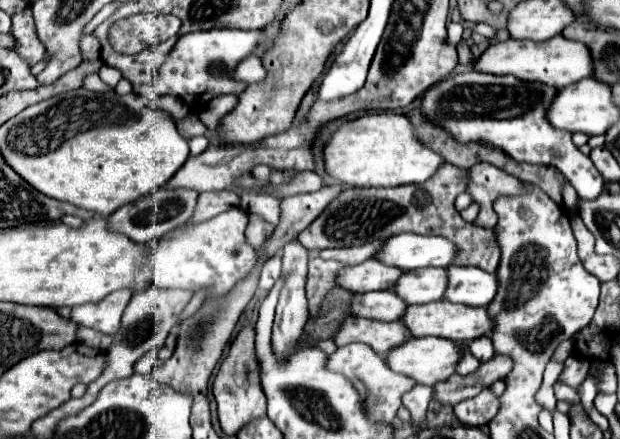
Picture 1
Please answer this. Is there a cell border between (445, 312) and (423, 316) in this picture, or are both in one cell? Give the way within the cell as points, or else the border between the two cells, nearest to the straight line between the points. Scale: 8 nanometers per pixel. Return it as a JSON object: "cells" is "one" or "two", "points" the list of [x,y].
{"cells":"one","points":[[424,319]]}

